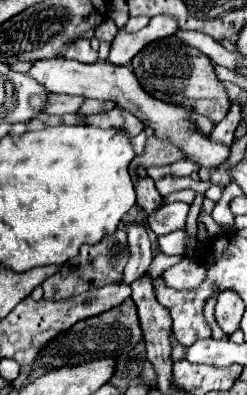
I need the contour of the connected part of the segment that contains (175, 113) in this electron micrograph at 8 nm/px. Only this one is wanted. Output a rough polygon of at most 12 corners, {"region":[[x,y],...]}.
{"region":[[67,58],[27,72],[49,92],[113,100],[217,168],[229,148],[203,136],[185,108],[147,94],[129,66]]}

